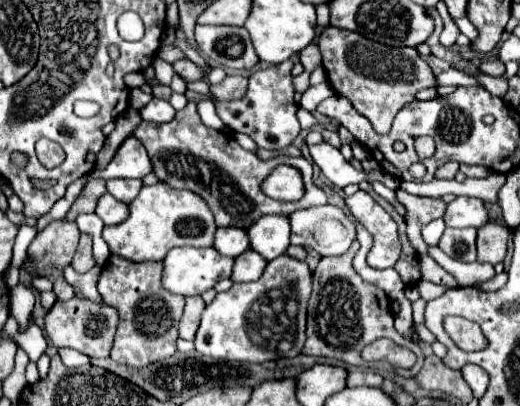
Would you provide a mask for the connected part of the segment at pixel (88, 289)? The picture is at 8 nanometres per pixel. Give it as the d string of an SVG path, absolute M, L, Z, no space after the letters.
M72 266L63 269L63 276L74 288L79 288L81 292L90 300L103 303L102 297L97 291L97 282L102 268L94 266L84 274L77 273Z

